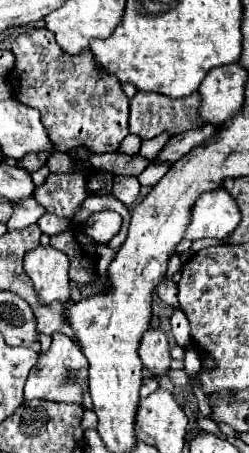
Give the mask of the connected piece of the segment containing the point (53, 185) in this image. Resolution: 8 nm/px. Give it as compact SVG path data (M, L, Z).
M77 165L75 167L75 173L67 173L67 175L49 175L45 185L37 187L33 197L47 209L47 213L53 213L53 215L59 215L59 217L73 217L75 211L79 209L79 205L83 203L83 199L87 197L85 193L85 181L87 181L87 175L91 171L87 171L85 167Z

